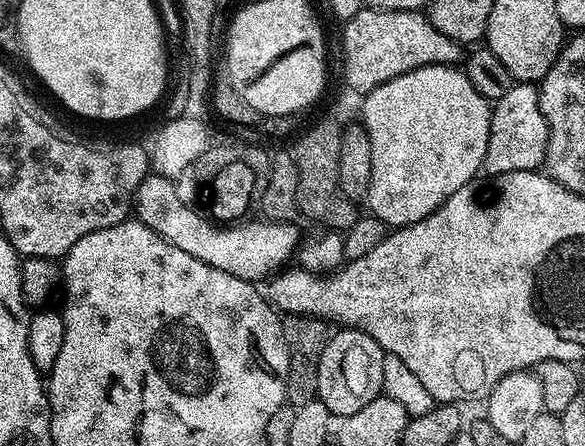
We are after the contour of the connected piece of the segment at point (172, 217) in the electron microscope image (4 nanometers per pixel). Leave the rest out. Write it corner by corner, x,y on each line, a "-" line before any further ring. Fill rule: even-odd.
151,172
144,177
142,184
138,184
134,214
139,222
158,232
158,236
170,244
182,248
182,252
190,252
190,256
253,284
259,283
259,278
267,279
285,269
291,263
288,262
291,258
293,261
302,241
298,225
291,222
259,220
260,222
217,224
199,210
187,206
177,196
173,179
-
240,224
241,226
236,226

